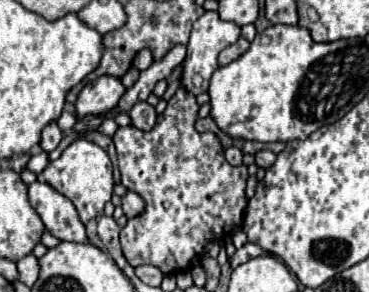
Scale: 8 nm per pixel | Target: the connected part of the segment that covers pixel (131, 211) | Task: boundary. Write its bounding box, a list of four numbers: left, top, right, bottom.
[121,191,145,219]

